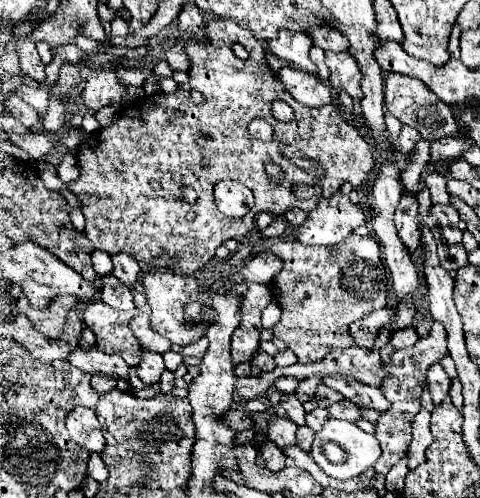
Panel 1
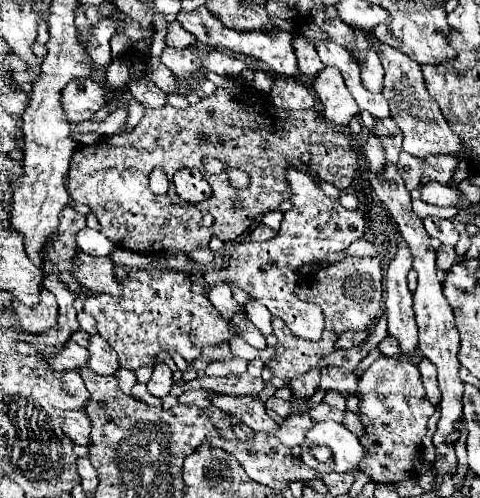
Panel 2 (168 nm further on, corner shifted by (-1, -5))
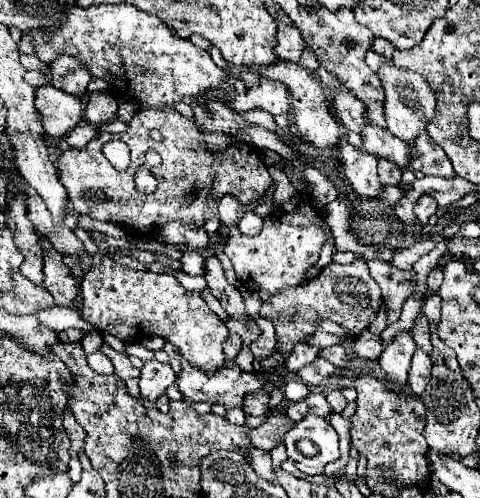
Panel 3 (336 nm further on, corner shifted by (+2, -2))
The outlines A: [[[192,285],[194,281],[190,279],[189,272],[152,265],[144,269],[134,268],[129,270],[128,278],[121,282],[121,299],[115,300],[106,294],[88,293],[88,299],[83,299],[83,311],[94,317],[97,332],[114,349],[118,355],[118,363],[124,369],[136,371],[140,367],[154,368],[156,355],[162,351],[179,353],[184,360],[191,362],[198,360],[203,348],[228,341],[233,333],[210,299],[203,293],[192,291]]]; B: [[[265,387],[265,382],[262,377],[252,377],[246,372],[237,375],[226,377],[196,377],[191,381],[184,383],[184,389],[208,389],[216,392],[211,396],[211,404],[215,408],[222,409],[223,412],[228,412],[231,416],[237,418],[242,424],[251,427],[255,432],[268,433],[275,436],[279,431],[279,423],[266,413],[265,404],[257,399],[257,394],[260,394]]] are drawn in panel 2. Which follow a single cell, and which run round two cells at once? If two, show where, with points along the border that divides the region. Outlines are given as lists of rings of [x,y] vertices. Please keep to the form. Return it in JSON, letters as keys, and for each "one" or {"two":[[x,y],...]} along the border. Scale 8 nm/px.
{"A":"one","B":{"two":[[216,393],[224,392],[231,396],[246,396],[248,394],[256,396]]}}

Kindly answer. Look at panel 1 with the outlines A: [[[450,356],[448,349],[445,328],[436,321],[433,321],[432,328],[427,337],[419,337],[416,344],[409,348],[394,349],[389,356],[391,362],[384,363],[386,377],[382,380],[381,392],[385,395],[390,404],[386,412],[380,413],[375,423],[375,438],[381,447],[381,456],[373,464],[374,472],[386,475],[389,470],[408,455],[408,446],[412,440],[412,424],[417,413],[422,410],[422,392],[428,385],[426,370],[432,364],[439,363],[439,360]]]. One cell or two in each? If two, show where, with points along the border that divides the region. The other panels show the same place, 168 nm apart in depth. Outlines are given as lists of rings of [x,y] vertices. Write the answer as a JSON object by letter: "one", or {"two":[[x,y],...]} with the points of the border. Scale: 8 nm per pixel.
{"A":"one"}

